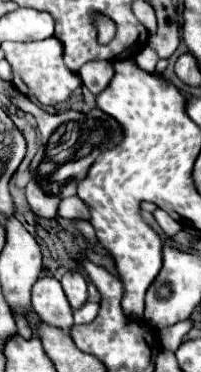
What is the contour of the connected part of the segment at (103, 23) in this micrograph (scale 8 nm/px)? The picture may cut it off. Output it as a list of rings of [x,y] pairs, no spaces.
[[[95,18],[99,30],[99,42],[109,42],[115,36],[115,24],[109,18]]]

